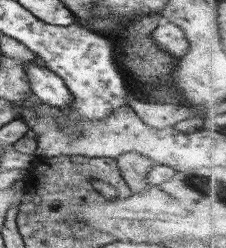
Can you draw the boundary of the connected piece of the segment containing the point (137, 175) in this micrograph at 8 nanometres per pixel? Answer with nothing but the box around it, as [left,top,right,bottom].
[115,152,153,193]

